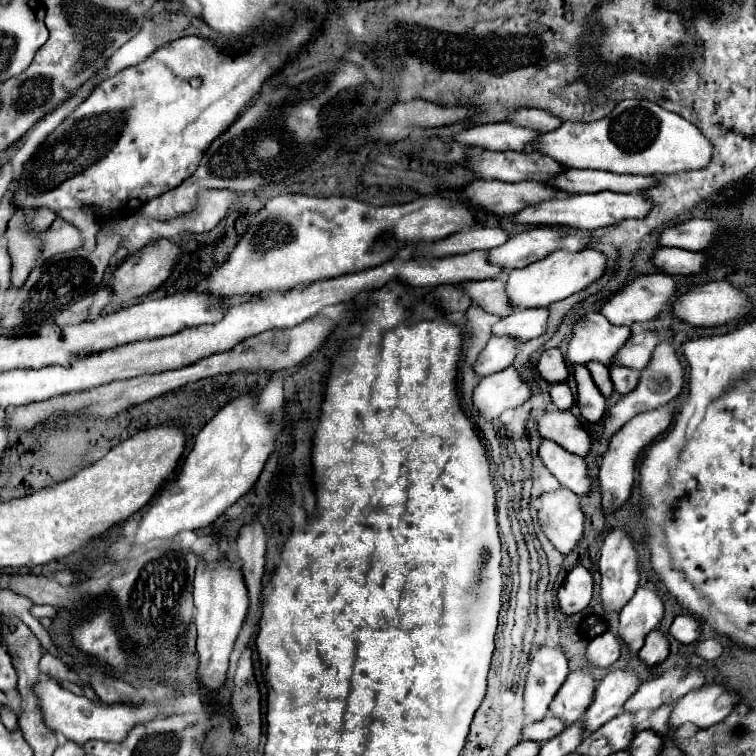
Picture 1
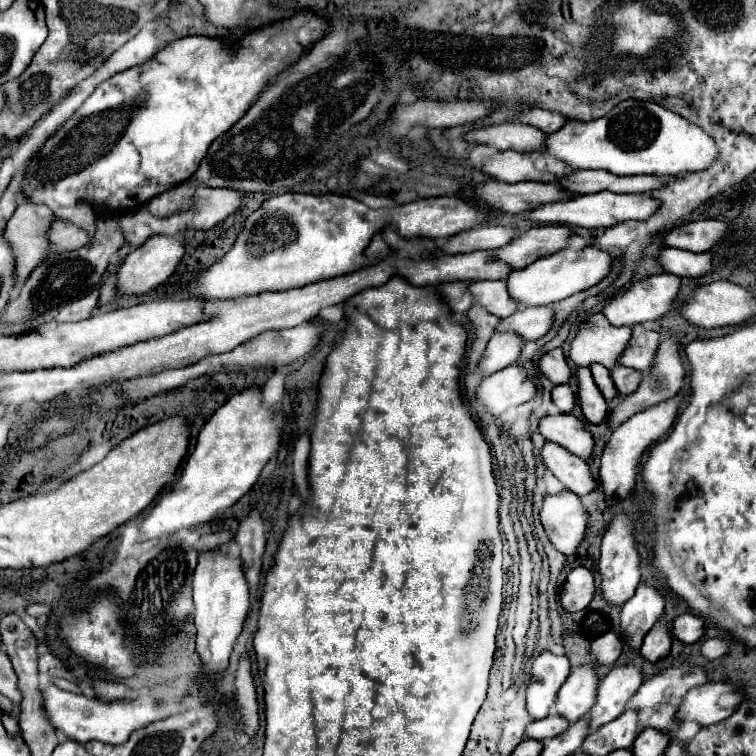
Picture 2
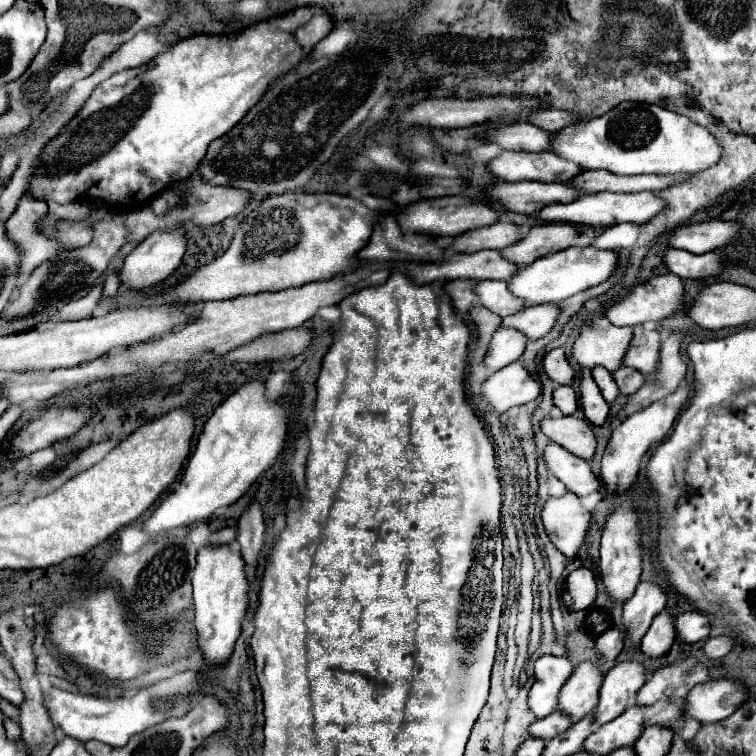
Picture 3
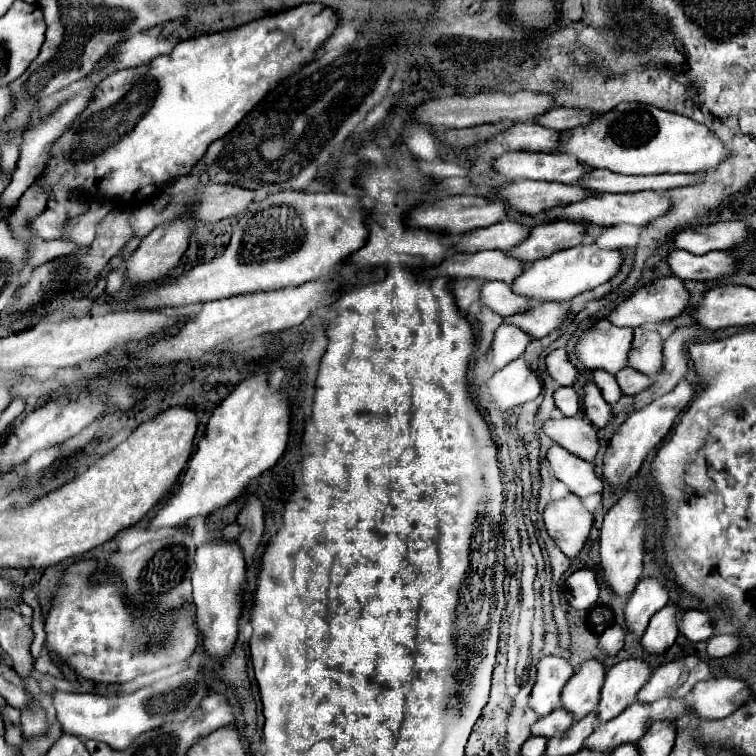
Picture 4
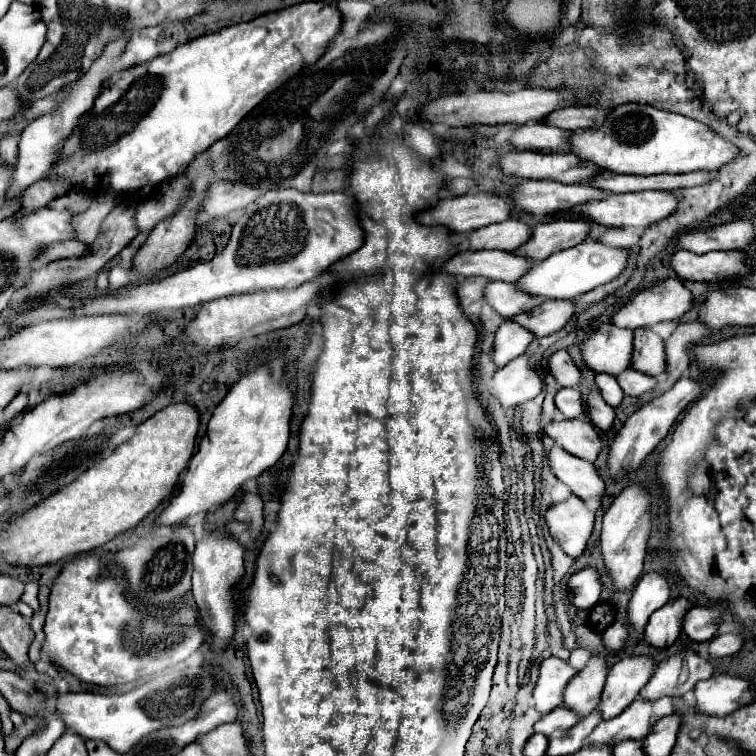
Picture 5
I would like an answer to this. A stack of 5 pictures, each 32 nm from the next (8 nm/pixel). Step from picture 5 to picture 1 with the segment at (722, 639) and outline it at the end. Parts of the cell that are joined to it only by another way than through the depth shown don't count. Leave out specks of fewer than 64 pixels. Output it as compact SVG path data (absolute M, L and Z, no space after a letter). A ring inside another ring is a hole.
M704 640L696 646L696 654L704 660L714 660L722 654L722 644L716 642L716 640Z

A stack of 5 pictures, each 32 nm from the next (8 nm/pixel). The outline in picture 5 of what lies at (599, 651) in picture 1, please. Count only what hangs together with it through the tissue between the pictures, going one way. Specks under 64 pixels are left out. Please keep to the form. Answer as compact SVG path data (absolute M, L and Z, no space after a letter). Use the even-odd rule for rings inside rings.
M616 622L616 624L612 624L612 626L602 634L602 644L604 644L606 650L618 652L618 650L624 646L626 638L628 638L628 628L626 628L626 624Z

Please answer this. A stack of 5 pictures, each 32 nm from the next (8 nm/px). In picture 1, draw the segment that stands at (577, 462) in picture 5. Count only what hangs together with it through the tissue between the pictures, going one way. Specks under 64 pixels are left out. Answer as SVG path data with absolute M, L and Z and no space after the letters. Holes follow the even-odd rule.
M542 438L540 448L538 448L538 456L542 458L544 466L552 472L552 476L568 490L572 490L574 494L582 496L590 490L590 478L588 478L588 468L584 458L570 454L568 450L564 450L562 446L558 446L552 440Z

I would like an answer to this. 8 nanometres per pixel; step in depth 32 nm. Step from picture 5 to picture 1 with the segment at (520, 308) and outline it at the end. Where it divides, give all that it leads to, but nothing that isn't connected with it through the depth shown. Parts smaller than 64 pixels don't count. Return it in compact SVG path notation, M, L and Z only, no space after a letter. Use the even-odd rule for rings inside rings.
M500 278L490 280L476 280L476 282L464 282L460 288L472 298L474 304L484 308L490 314L496 316L508 316L512 312L512 306L508 304L504 282Z

